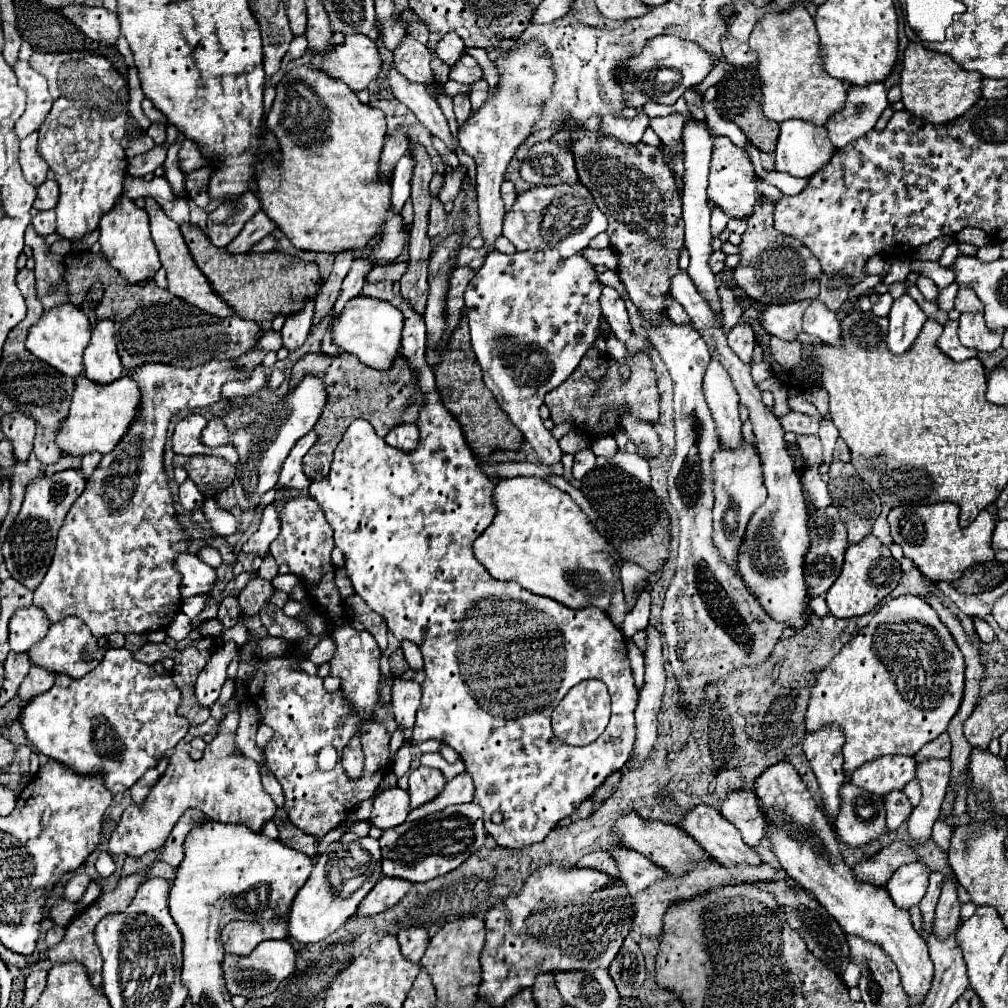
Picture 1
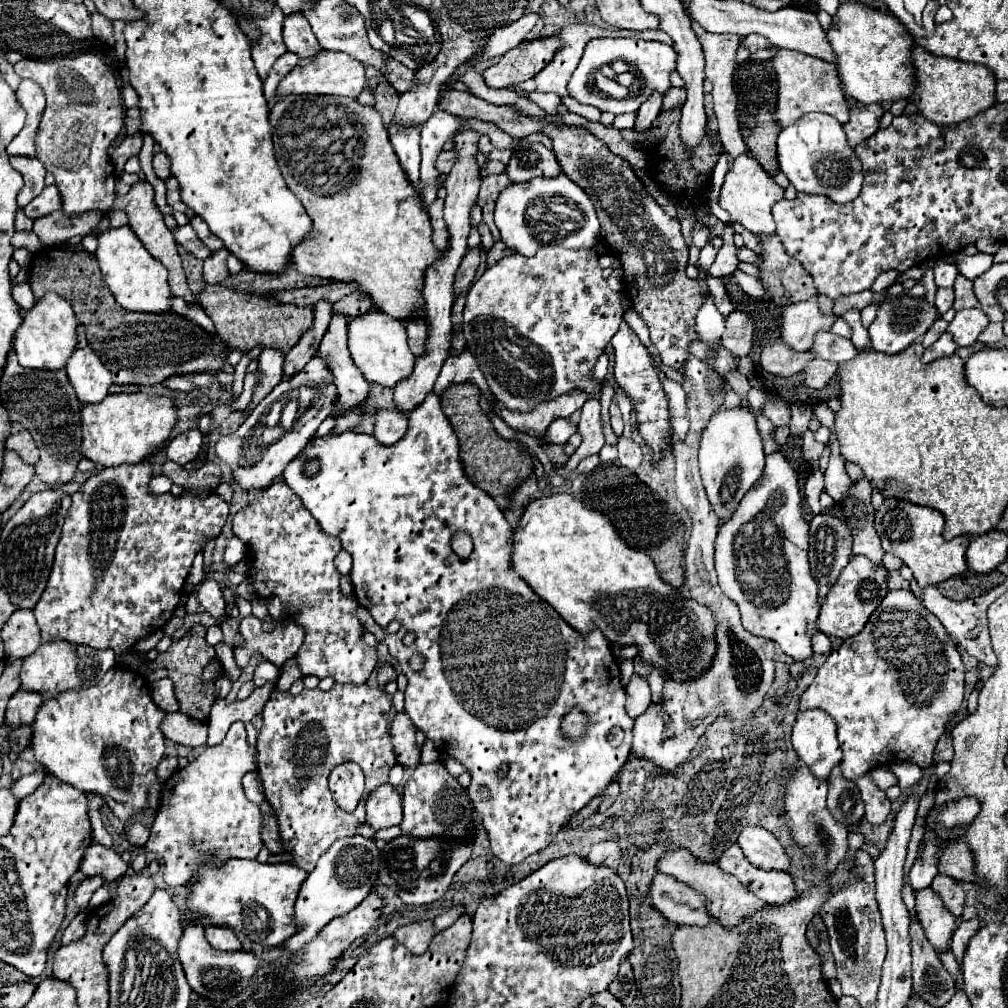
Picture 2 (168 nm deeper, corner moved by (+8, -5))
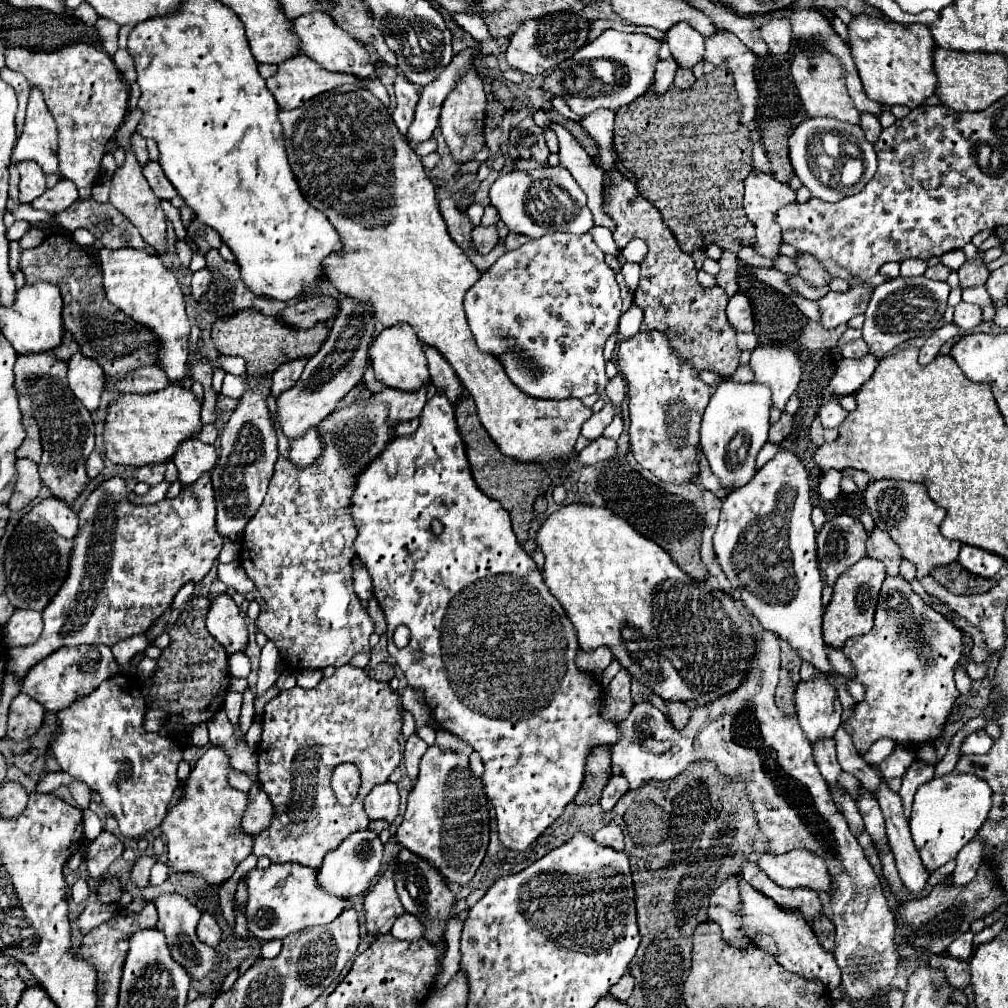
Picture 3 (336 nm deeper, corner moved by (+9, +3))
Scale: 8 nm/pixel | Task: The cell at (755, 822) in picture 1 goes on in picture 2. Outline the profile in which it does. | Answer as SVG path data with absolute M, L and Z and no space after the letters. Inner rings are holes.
M744 826L738 834L738 846L756 868L786 872L790 866L790 860L780 842L774 838L774 834L760 826Z

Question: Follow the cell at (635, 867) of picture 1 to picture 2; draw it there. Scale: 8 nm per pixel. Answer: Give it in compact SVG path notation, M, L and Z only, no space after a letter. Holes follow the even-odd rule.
M654 874L648 898L672 922L696 926L706 926L710 922L704 898L682 882L674 882L668 874Z

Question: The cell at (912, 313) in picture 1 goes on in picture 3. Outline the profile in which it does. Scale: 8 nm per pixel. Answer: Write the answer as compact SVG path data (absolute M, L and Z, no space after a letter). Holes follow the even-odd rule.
M897 276L891 282L883 282L881 286L877 286L865 312L863 324L863 340L867 342L871 354L875 358L883 358L905 340L935 330L947 308L949 290L951 288L947 282L935 282L925 276Z

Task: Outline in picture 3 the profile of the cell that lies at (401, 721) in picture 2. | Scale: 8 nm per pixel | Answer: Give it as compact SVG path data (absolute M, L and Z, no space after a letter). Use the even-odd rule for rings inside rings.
M413 734L409 740L407 740L407 744L405 744L405 768L407 768L407 774L409 774L409 778L411 778L411 782L415 782L417 780L417 774L419 774L419 760L421 760L421 756L425 754L425 750L427 750L427 744L417 736L417 734Z

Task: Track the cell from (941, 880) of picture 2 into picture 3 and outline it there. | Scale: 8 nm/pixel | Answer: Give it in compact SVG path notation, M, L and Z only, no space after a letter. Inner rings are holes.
M971 840L959 854L957 854L957 868L953 872L953 884L965 886L975 878L977 868L981 866L981 842Z

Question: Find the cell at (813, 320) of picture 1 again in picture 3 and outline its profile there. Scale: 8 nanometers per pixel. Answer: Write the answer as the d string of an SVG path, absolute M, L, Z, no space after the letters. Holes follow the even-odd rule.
M855 340L855 342L845 344L841 354L843 354L843 358L863 358L865 354L869 354L869 346L863 340Z

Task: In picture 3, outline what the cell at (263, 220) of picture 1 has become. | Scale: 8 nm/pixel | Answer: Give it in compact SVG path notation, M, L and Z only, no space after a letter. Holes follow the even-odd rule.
M207 268L199 270L193 274L193 282L191 282L191 294L195 300L199 300L205 292L207 292L207 286L209 286L209 280L211 280L211 272Z

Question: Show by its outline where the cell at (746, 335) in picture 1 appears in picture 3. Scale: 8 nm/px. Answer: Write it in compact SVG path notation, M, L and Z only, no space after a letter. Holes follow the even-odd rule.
M737 292L735 296L729 298L727 318L737 332L751 332L753 330L753 312L751 312L751 304L745 294Z

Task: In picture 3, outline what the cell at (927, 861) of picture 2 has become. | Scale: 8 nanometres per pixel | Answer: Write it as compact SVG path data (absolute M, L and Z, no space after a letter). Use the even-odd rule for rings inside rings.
M949 772L919 786L909 824L915 848L929 872L955 860L955 854L975 838L991 810L991 794L993 790L985 780L965 772Z

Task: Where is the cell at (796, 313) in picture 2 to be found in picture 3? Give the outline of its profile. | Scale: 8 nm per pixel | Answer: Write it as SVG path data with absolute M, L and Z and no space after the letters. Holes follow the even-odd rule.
M857 284L847 292L829 292L821 300L817 300L823 312L821 324L825 328L835 328L839 324L847 324L849 318L857 314L865 314L873 290L875 288L869 284Z

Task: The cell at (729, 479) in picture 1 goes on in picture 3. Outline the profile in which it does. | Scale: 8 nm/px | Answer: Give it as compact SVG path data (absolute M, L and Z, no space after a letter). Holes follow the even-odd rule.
M725 380L711 396L701 422L701 450L707 456L711 472L727 488L745 486L755 474L755 456L767 442L771 394L769 386Z

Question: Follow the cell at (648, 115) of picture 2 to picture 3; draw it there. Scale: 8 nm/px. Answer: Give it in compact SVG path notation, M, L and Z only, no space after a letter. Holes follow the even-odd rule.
M673 56L657 62L657 66L655 66L655 92L657 94L665 94L665 90L673 84L677 68L679 66L677 66L677 62L675 62Z

